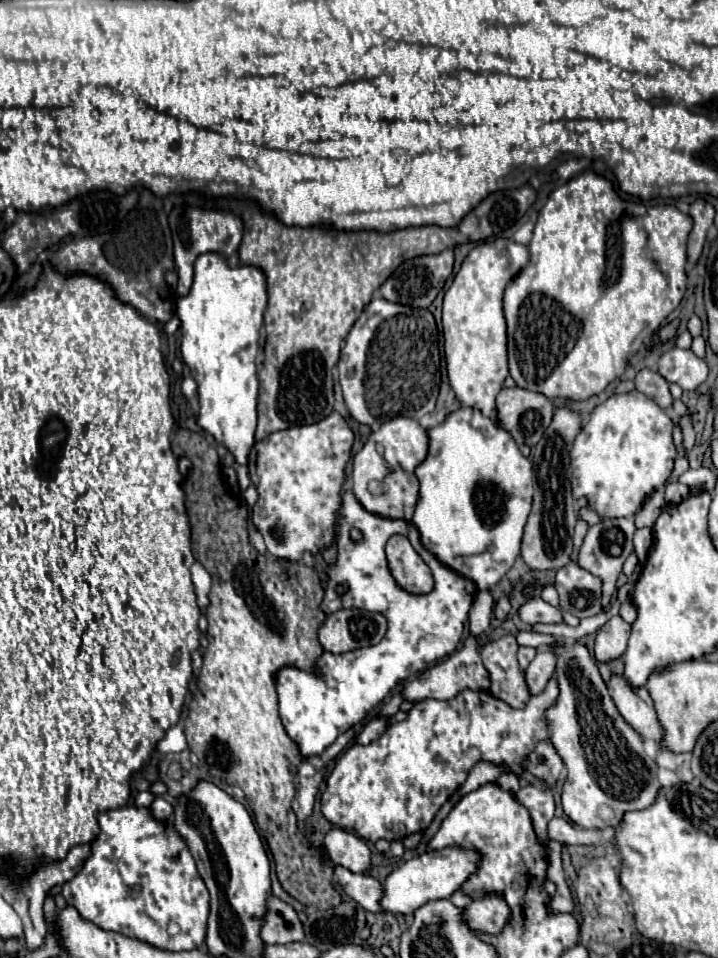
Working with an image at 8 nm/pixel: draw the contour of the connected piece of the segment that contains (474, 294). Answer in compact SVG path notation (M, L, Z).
M496 239L490 243L476 245L466 259L462 261L460 271L456 273L452 285L444 295L444 311L442 311L442 325L444 325L444 351L446 351L446 369L450 385L456 393L456 399L462 405L478 407L482 415L496 419L496 395L502 389L504 379L508 377L507 355L507 325L504 319L503 294L508 281L526 267L530 259L528 247L520 245L510 239Z

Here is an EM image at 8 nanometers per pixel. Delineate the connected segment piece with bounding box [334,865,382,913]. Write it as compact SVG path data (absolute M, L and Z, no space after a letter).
M340 865L334 867L334 879L340 885L340 889L358 905L372 913L382 913L382 909L378 907L378 899L382 897L380 881L376 881L368 873L352 873Z

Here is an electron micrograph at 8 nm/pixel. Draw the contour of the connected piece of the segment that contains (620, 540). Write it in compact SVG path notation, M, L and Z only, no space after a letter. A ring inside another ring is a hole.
M604 519L604 521L588 527L588 533L586 533L586 537L584 537L584 541L582 541L580 549L578 549L576 563L582 569L586 569L592 575L602 579L602 599L608 599L606 603L610 603L610 599L612 599L612 595L616 591L616 579L622 573L624 559L634 551L634 545L632 545L634 531L636 531L636 527L634 527L632 519ZM612 545L620 547L620 555L612 555L610 553Z

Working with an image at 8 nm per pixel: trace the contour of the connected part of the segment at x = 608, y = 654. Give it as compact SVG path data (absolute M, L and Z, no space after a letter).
M614 615L604 623L604 627L598 629L594 653L598 661L610 661L620 657L626 651L626 643L630 637L630 625L620 617Z

